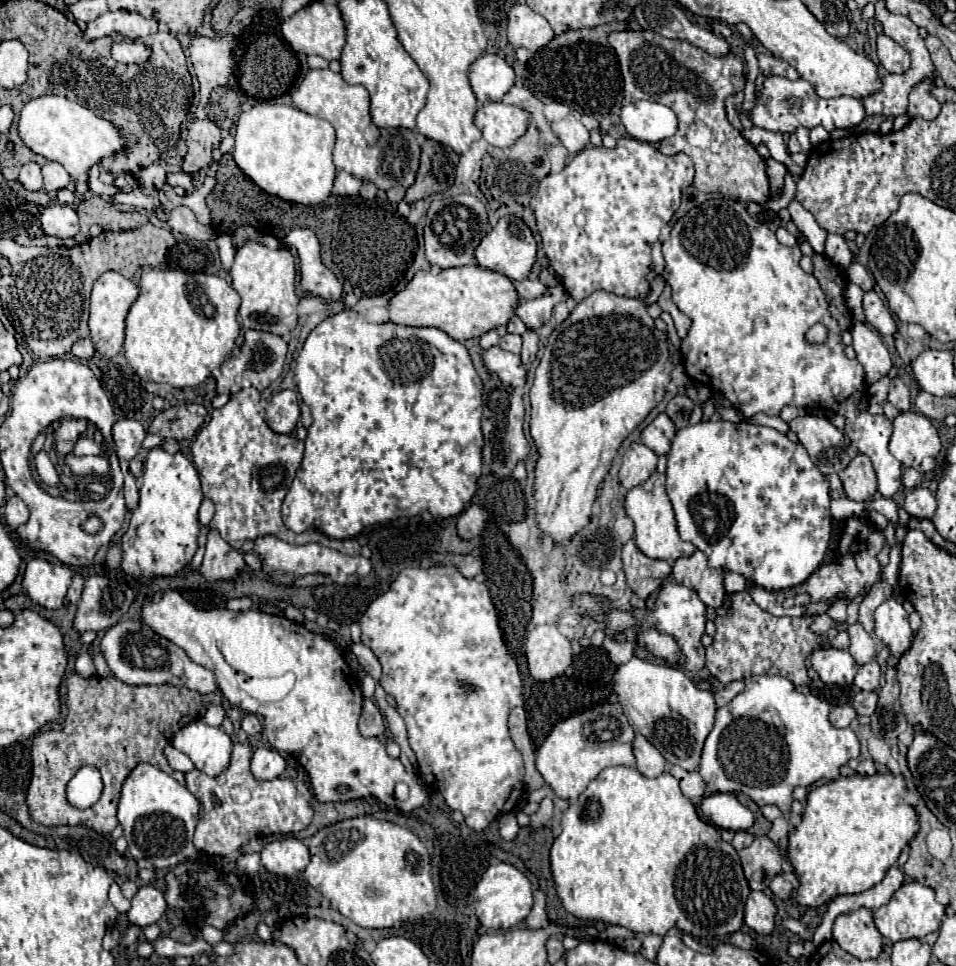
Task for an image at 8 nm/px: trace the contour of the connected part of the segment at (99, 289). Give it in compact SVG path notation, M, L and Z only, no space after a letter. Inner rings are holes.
M107 271L95 281L91 291L91 307L89 307L89 329L95 349L105 357L115 357L121 351L125 341L125 317L133 301L137 301L137 297L139 297L137 285L131 279L123 277L121 273Z

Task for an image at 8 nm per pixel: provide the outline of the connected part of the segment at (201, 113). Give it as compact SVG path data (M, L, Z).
M231 33L219 37L195 35L191 39L189 55L200 83L199 101L193 108L196 118L207 118L205 107L209 102L211 91L219 85L229 83L235 69L235 59L233 59L235 49L237 49L237 39Z

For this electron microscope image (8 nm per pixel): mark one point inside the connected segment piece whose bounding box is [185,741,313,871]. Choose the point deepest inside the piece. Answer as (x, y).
(235, 807)

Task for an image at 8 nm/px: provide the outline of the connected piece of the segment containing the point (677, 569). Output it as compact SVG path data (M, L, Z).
M695 551L689 557L681 557L675 561L673 567L673 579L679 585L687 585L693 589L699 599L709 607L719 607L725 599L725 587L723 587L723 569L711 569L707 565L707 557L701 551Z

